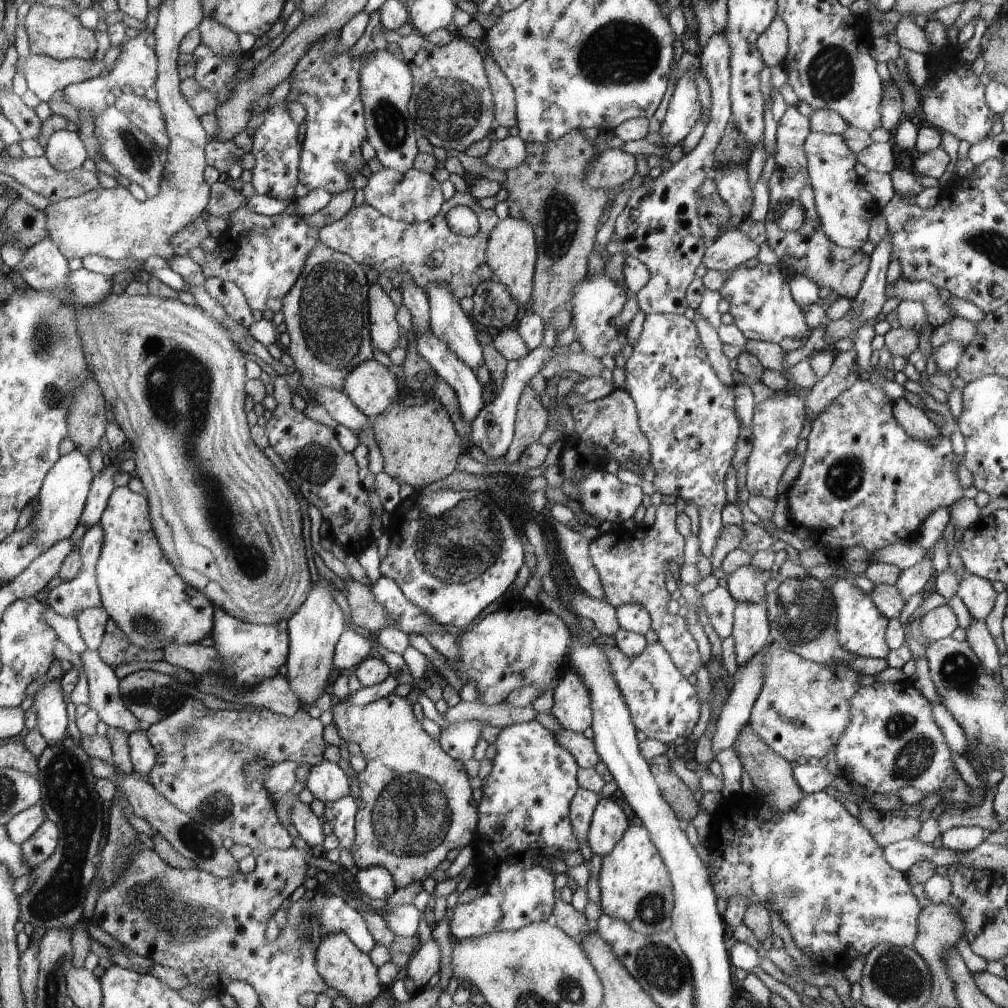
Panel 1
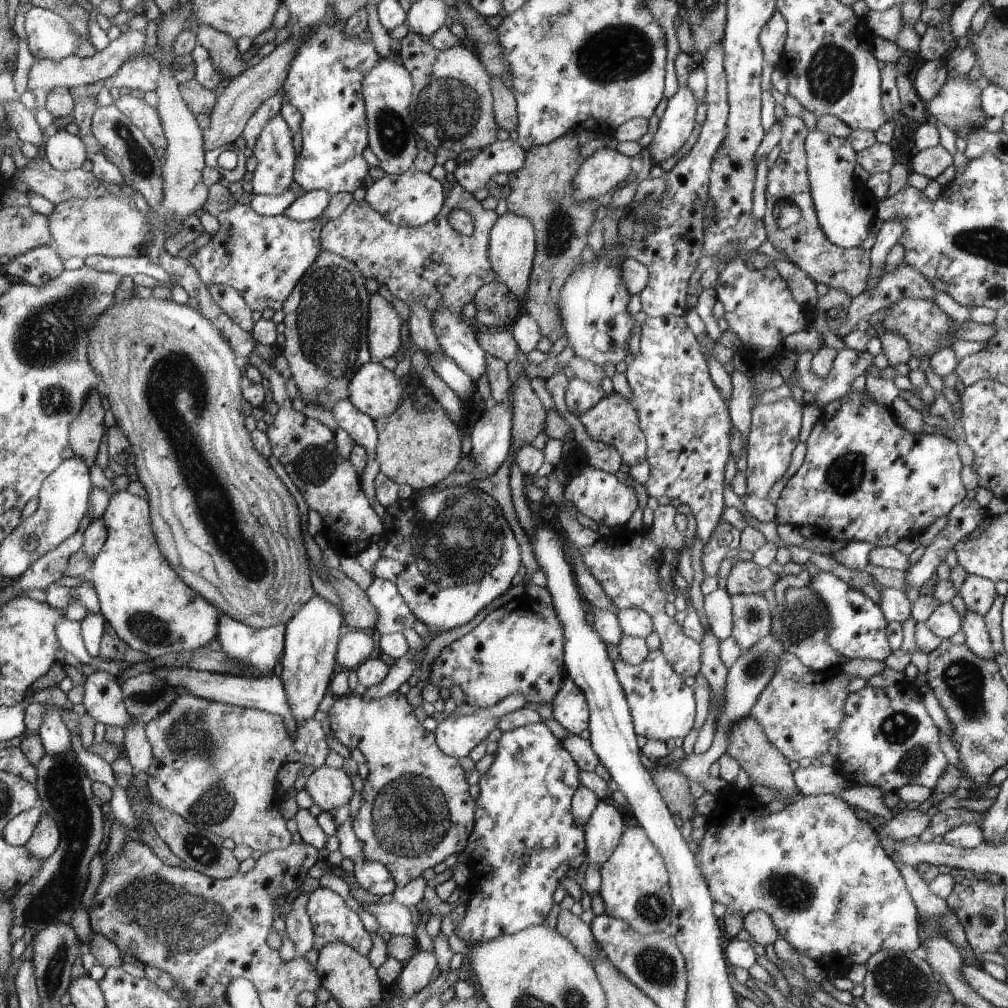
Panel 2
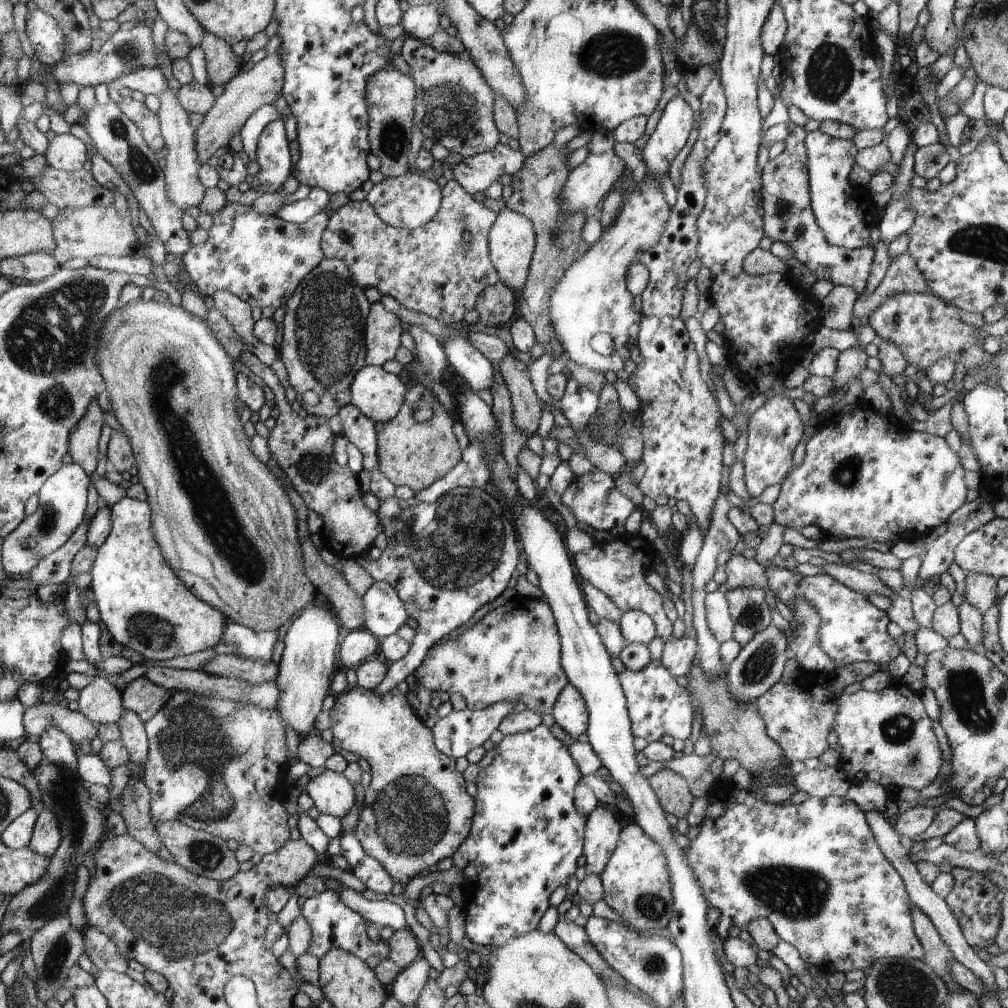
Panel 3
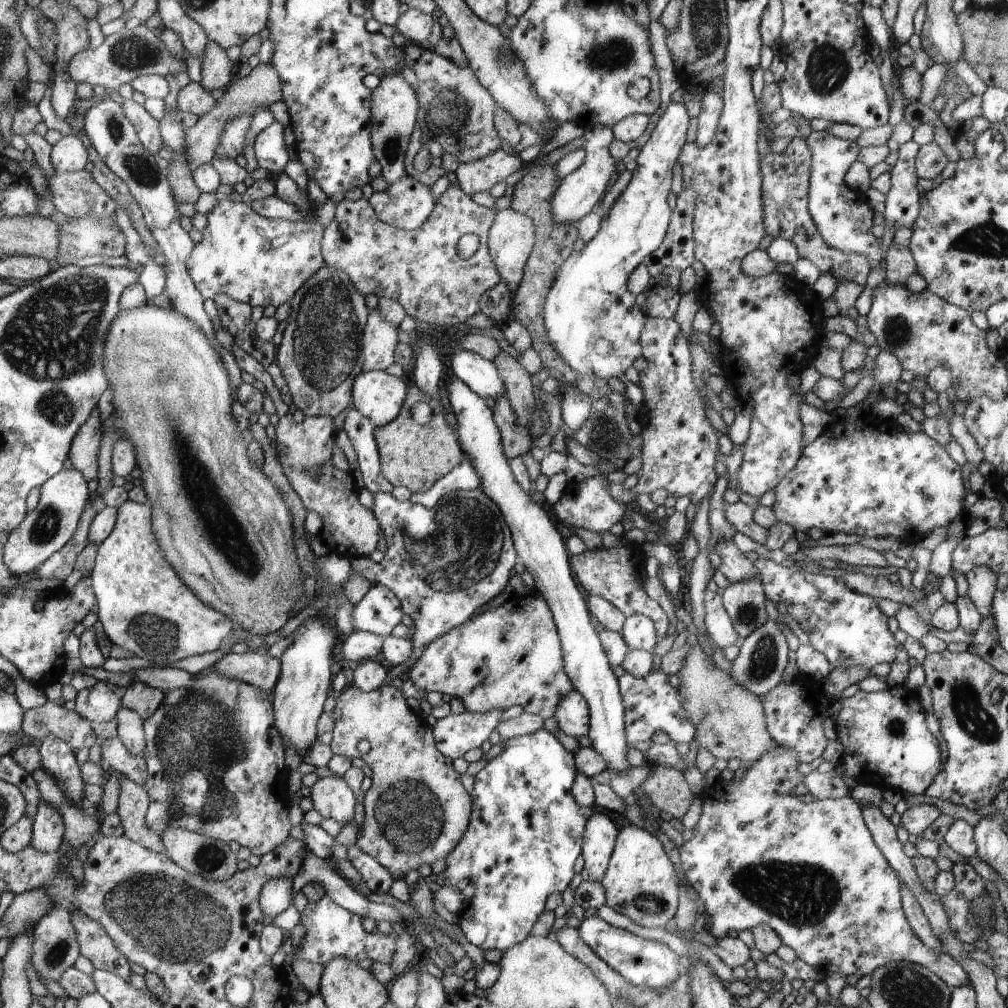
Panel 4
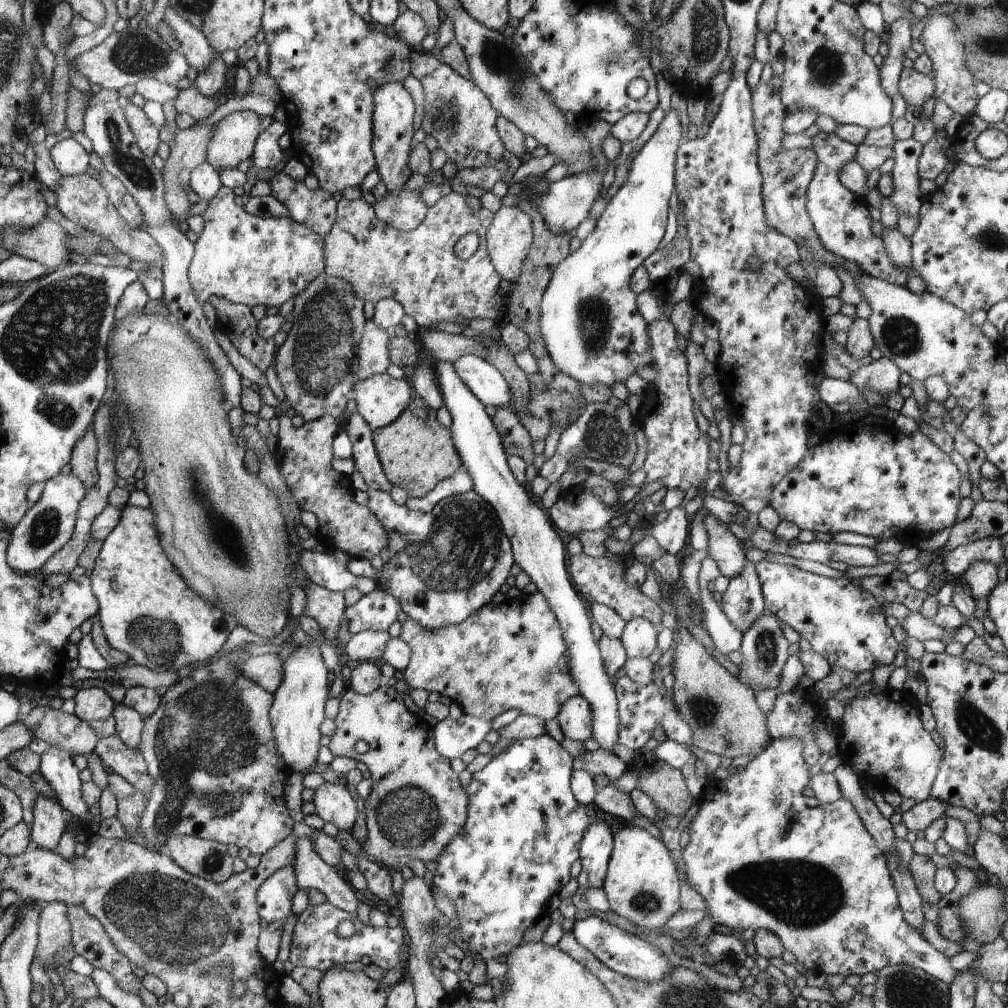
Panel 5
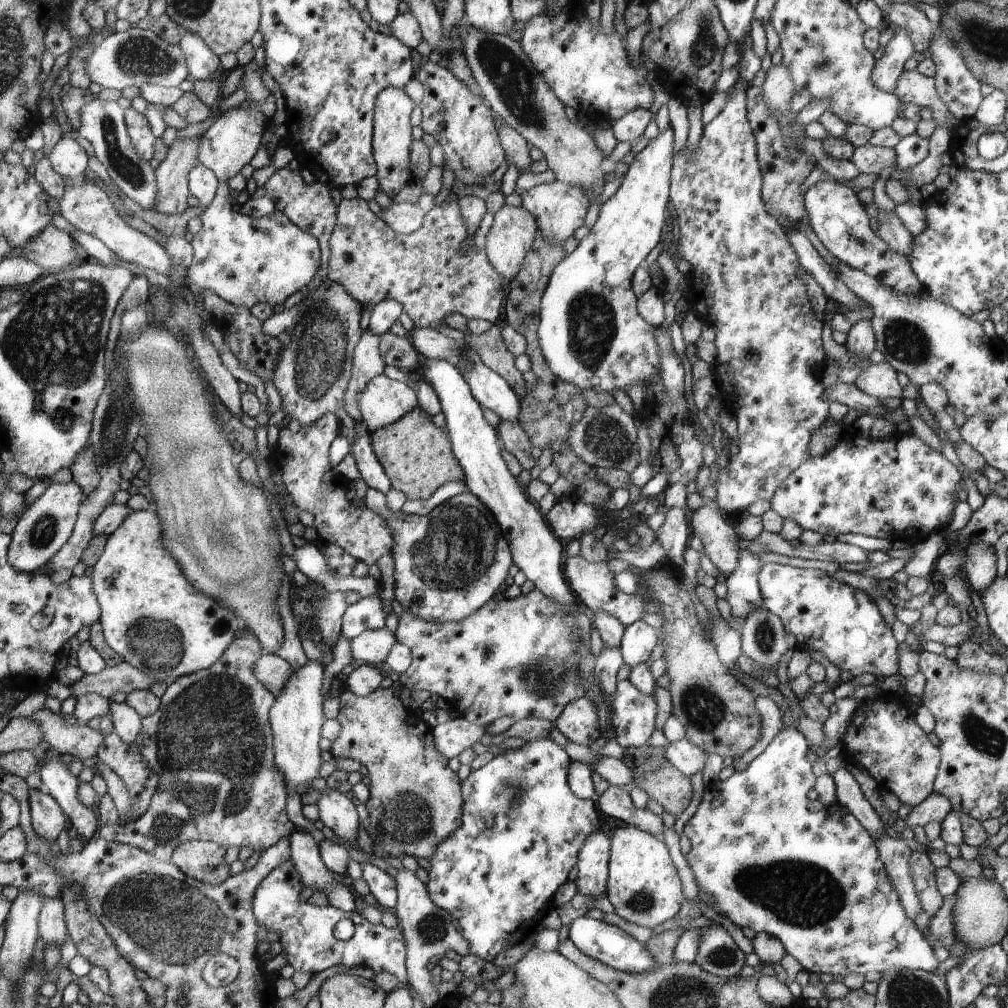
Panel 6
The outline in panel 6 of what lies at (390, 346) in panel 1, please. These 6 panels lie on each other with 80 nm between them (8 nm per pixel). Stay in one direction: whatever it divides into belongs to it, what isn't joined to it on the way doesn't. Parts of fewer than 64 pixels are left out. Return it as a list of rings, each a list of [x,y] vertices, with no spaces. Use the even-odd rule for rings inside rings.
[[[368,328],[353,352],[352,379],[344,395],[344,410],[355,422],[362,421],[362,414],[358,408],[360,392],[372,378],[382,375],[385,367],[386,362],[380,354],[380,335],[372,334]]]

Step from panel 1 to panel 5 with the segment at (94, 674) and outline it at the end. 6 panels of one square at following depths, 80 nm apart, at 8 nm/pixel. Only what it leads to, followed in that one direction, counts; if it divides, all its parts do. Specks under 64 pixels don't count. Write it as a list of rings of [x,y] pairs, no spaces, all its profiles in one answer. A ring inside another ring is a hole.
[[[98,687],[80,689],[73,699],[75,700],[73,713],[87,723],[107,719],[117,704],[108,692]]]

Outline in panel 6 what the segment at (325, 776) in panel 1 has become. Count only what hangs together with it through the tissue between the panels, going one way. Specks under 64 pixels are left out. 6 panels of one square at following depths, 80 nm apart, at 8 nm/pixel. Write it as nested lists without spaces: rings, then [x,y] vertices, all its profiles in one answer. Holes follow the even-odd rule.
[[[326,787],[321,792],[322,796],[316,803],[320,810],[319,820],[324,827],[330,828],[335,836],[357,848],[360,820],[358,820],[356,804],[348,798],[347,794],[338,792],[336,788]]]

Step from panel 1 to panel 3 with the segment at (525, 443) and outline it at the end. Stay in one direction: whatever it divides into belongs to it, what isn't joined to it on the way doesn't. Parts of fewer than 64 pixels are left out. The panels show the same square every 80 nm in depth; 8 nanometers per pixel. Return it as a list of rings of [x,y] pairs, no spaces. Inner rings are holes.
[[[508,353],[499,363],[498,369],[504,376],[504,382],[510,392],[514,426],[530,438],[538,432],[538,422],[544,404],[534,394],[523,362],[518,362],[518,359],[512,358]]]

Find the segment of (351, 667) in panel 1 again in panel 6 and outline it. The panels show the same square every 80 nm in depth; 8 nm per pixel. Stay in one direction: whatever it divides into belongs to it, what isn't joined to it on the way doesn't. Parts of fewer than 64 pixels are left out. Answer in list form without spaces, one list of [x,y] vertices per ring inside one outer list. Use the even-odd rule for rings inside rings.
[[[388,628],[367,630],[350,640],[350,650],[356,663],[376,666],[386,661],[394,644],[397,644],[396,638]]]

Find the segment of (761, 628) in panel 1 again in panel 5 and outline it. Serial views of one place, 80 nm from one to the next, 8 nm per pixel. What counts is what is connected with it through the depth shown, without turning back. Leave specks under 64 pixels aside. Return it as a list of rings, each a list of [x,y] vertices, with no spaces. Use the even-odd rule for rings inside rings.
[[[746,560],[746,566],[738,576],[729,578],[726,591],[722,594],[722,608],[724,614],[732,621],[740,632],[746,632],[762,614],[766,614],[766,604],[764,602],[761,582],[758,578],[755,564]]]

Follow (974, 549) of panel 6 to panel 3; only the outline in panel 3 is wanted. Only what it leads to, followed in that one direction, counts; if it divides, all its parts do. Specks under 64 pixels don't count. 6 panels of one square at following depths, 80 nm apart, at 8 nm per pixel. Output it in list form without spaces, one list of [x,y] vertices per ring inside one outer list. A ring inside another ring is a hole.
[[[970,572],[966,574],[966,589],[964,601],[972,604],[982,615],[984,615],[994,604],[997,604],[999,596],[996,593],[997,579]]]

